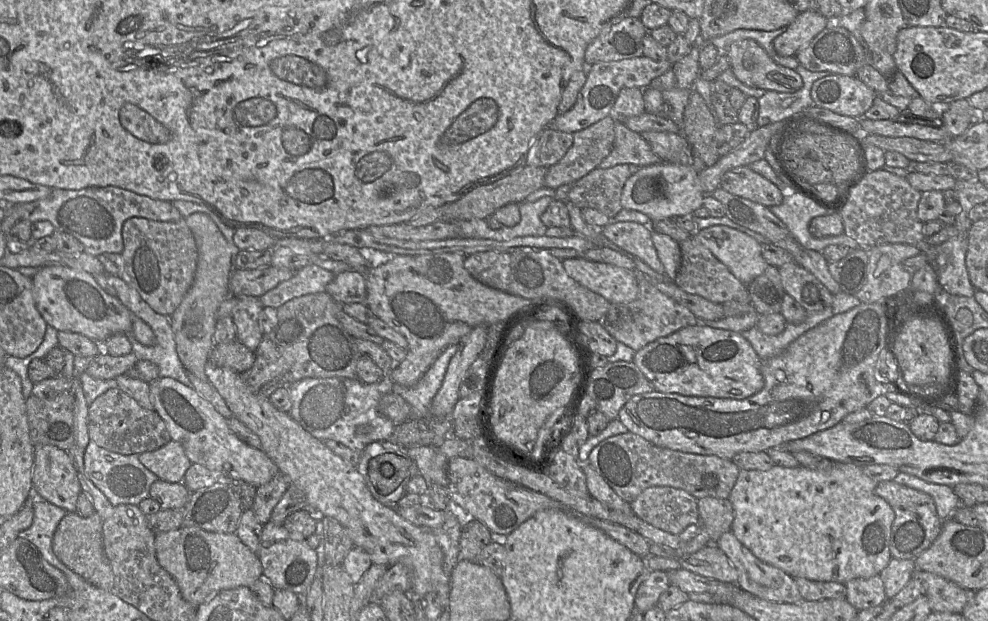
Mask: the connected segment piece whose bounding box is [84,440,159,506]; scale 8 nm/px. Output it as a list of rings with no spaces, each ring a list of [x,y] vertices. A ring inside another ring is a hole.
[[[90,440],[84,453],[84,470],[86,476],[100,489],[114,505],[139,503],[150,496],[151,485],[159,478],[149,471],[140,461],[138,455],[123,455],[98,446]]]

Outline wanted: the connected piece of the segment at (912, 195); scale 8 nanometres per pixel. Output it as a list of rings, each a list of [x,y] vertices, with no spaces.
[[[883,169],[869,172],[851,191],[848,202],[840,212],[844,234],[855,240],[863,248],[885,244],[909,244],[927,256],[935,269],[936,247],[927,242],[922,233],[924,223],[917,216],[921,197],[905,177]]]

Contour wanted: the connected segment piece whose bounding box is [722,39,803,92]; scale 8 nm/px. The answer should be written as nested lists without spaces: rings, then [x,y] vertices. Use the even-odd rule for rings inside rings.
[[[752,39],[736,41],[722,54],[728,57],[735,77],[747,86],[777,92],[795,92],[803,86],[795,70],[777,64]]]

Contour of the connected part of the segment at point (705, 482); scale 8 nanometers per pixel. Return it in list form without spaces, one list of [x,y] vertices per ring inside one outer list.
[[[630,431],[609,437],[600,442],[591,451],[589,463],[614,492],[628,503],[632,503],[647,488],[655,486],[681,489],[697,500],[705,497],[728,499],[740,472],[740,469],[732,460],[715,455],[699,455],[659,447]]]

